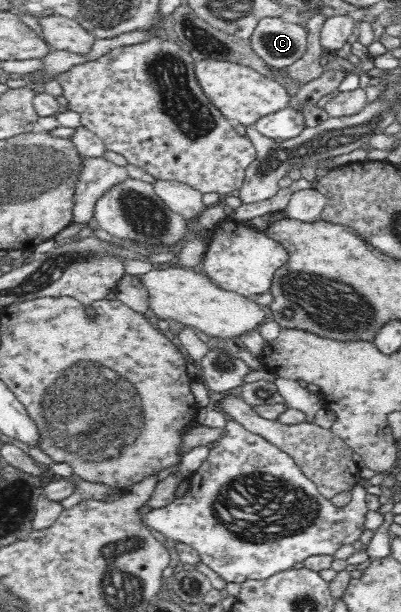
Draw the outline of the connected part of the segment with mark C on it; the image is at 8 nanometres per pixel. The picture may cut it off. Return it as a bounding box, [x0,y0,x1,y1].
[250,17,308,69]

